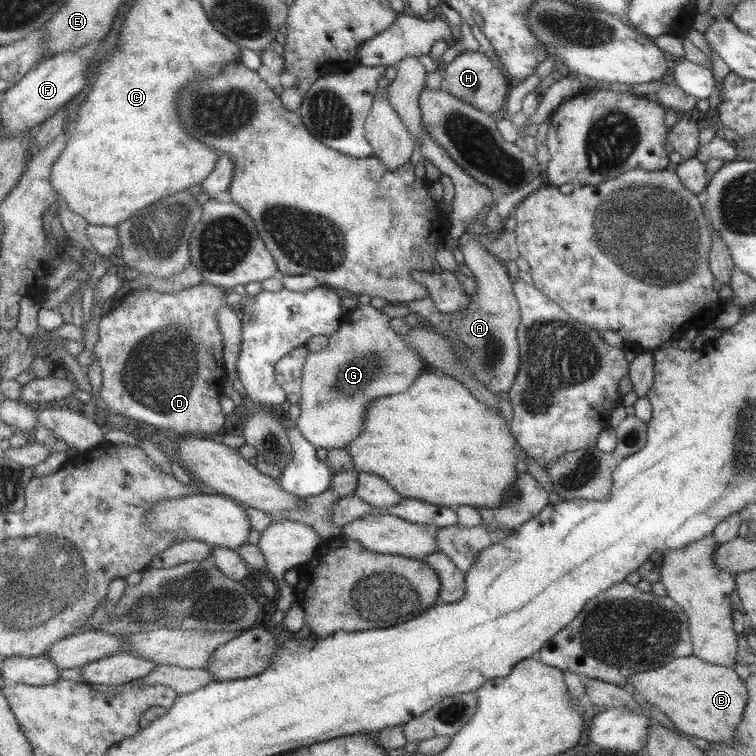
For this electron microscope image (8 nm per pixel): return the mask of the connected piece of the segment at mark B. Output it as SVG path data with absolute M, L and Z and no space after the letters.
M693 655L673 658L660 668L627 676L625 684L620 686L627 692L635 694L636 697L644 697L648 704L657 706L679 731L695 738L702 738L712 745L735 743L735 726L741 720L748 698L745 680L739 678L732 666L708 664Z

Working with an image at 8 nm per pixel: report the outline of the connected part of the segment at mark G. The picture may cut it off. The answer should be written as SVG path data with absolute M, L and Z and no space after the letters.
M357 305L353 310L345 311L341 324L339 325L339 329L328 337L325 348L321 348L321 350L317 352L307 353L305 362L303 363L300 401L298 402L300 413L294 422L297 430L303 435L303 438L309 441L309 443L313 444L315 448L343 449L343 446L347 446L347 444L349 444L349 442L351 442L355 436L359 436L359 432L361 432L361 428L363 428L365 412L367 412L367 408L369 408L369 402L373 402L373 400L377 400L377 398L381 398L381 396L389 396L389 394L393 395L399 392L405 392L405 390L407 390L407 388L413 384L413 380L419 376L419 372L421 372L421 368L423 368L421 357L417 354L415 349L411 349L411 347L405 343L403 335L400 336L399 334L393 332L393 330L389 327L389 320L390 318L387 317L387 315L371 305Z

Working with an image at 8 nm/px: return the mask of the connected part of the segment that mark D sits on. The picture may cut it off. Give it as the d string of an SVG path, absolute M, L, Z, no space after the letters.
M201 283L193 285L189 288L177 291L175 293L157 292L151 289L143 291L135 291L131 295L125 295L121 299L111 299L109 313L99 319L97 342L93 346L91 354L100 366L101 386L99 392L95 394L95 401L103 409L111 408L115 412L119 412L127 418L133 418L140 424L145 423L149 426L157 428L170 428L174 433L189 436L191 434L213 434L221 431L225 414L219 407L219 394L222 392L224 379L226 378L226 370L224 369L224 360L222 357L222 340L221 332L219 331L217 321L215 321L215 314L217 309L221 307L224 302L226 291L222 287L213 286L211 284Z

